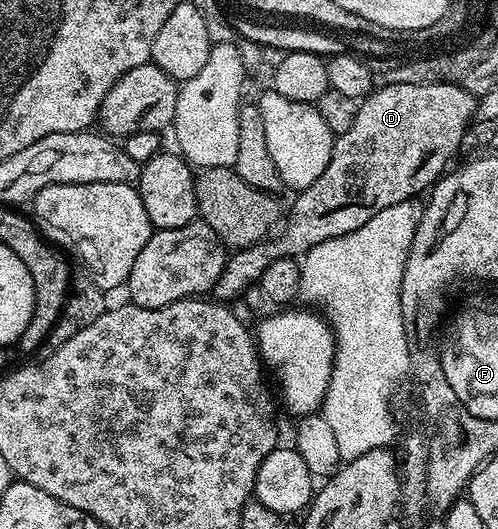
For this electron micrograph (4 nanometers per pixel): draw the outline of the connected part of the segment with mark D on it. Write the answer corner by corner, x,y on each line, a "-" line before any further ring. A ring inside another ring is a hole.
449,81
430,85
395,83
374,88
373,92
358,104
355,124
334,140
333,154
327,163
327,171
323,171
323,175
319,175
319,179
315,179
311,187
300,190
294,196
297,198
294,199
293,206
290,209
288,206
287,216
272,239
258,241
246,249
236,250
226,260
223,271
211,290
212,296
221,303
232,302
232,297
240,298
250,287
256,286
263,271
267,271
267,267
275,259
300,258
311,247
327,243
327,239
339,239
339,235
347,235
363,227
363,223
367,223
371,215
379,215
379,211
395,207
395,203
414,200
436,185
438,177
450,168
449,160
456,155
457,148
465,137
465,128
479,109
478,98
467,92
462,84
453,84

